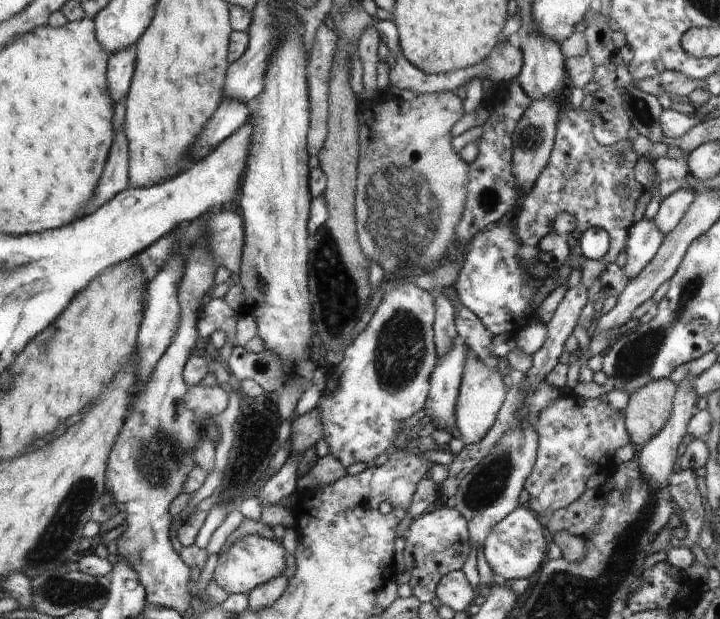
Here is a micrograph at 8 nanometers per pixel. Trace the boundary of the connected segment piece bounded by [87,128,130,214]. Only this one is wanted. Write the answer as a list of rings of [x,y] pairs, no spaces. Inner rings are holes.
[[[124,128],[118,129],[118,134],[114,136],[113,151],[110,152],[109,163],[105,166],[105,172],[102,175],[101,182],[97,188],[97,198],[93,200],[93,204],[89,207],[87,214],[92,213],[99,206],[114,198],[121,190],[126,190],[130,186],[129,164],[130,156],[128,156],[128,140],[124,136]]]

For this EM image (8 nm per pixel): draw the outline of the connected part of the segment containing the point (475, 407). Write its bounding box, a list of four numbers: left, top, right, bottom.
[456,348,508,444]

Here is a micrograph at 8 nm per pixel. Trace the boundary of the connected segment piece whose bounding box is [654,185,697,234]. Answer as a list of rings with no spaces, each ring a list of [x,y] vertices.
[[[682,185],[680,189],[662,199],[658,214],[654,217],[654,222],[664,234],[678,226],[678,222],[682,220],[686,210],[692,206],[696,193],[691,188],[686,188]]]

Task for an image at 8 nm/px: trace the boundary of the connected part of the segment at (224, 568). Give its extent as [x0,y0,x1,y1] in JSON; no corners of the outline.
[213,534,284,594]

